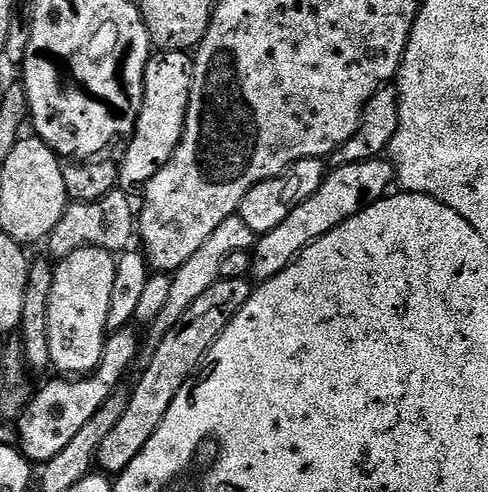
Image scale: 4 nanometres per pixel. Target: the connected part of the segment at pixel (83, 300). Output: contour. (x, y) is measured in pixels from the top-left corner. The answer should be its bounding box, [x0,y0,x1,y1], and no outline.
[49,247,116,377]

